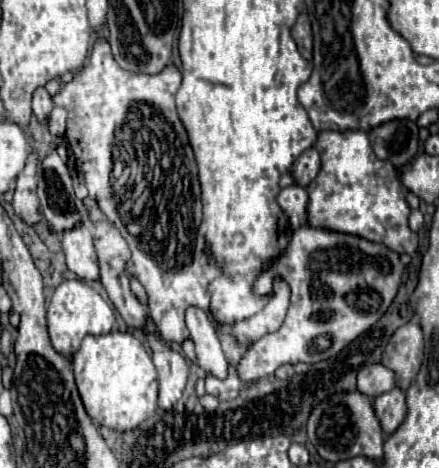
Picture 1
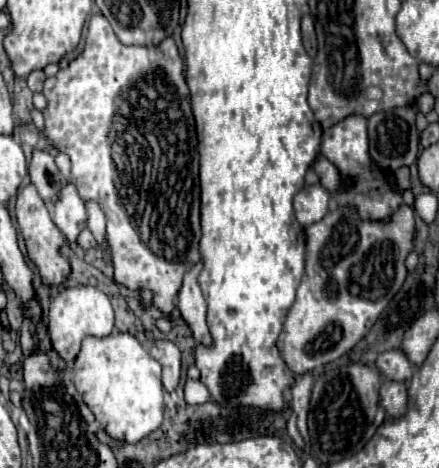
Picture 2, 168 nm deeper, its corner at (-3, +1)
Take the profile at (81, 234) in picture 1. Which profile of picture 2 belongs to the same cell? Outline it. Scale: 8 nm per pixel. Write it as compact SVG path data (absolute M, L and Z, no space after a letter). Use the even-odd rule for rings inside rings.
M72 182L62 186L60 198L50 204L50 214L62 234L70 242L76 242L80 230L86 228L86 206Z

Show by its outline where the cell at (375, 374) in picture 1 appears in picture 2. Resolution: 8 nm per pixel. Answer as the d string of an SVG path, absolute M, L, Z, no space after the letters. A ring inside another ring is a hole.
M400 350L382 352L376 360L376 368L382 372L384 378L390 378L390 380L408 380L414 374L412 362Z

